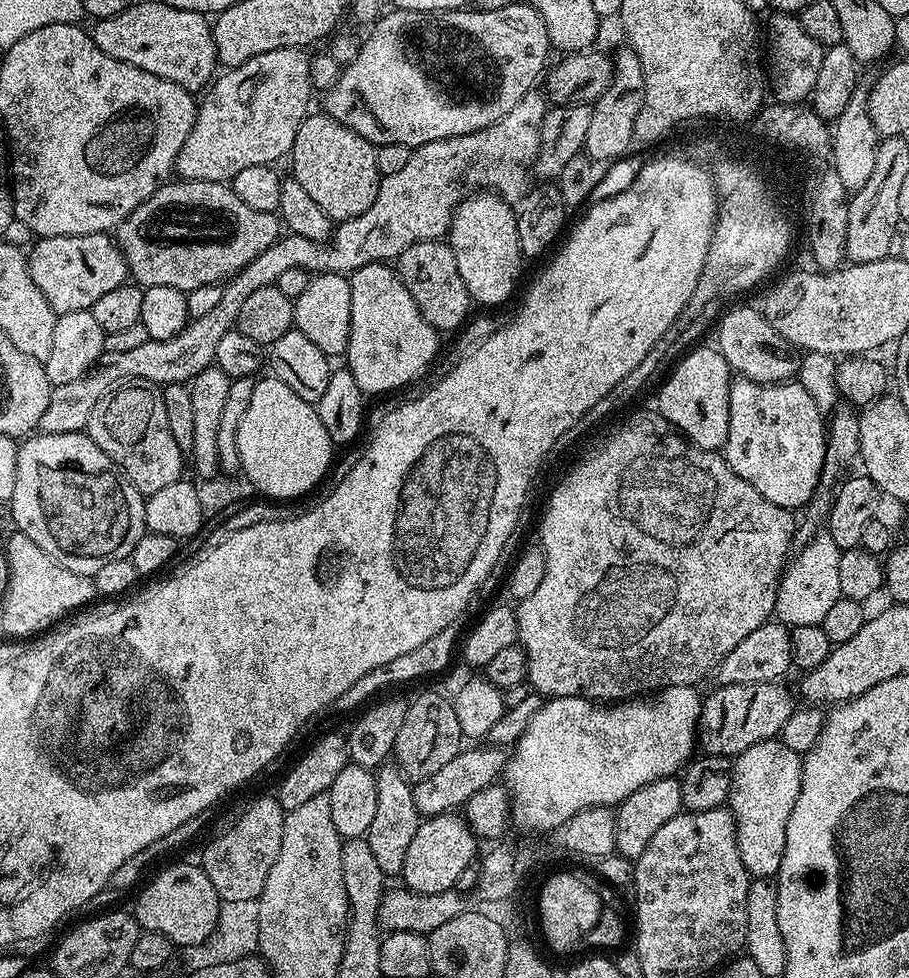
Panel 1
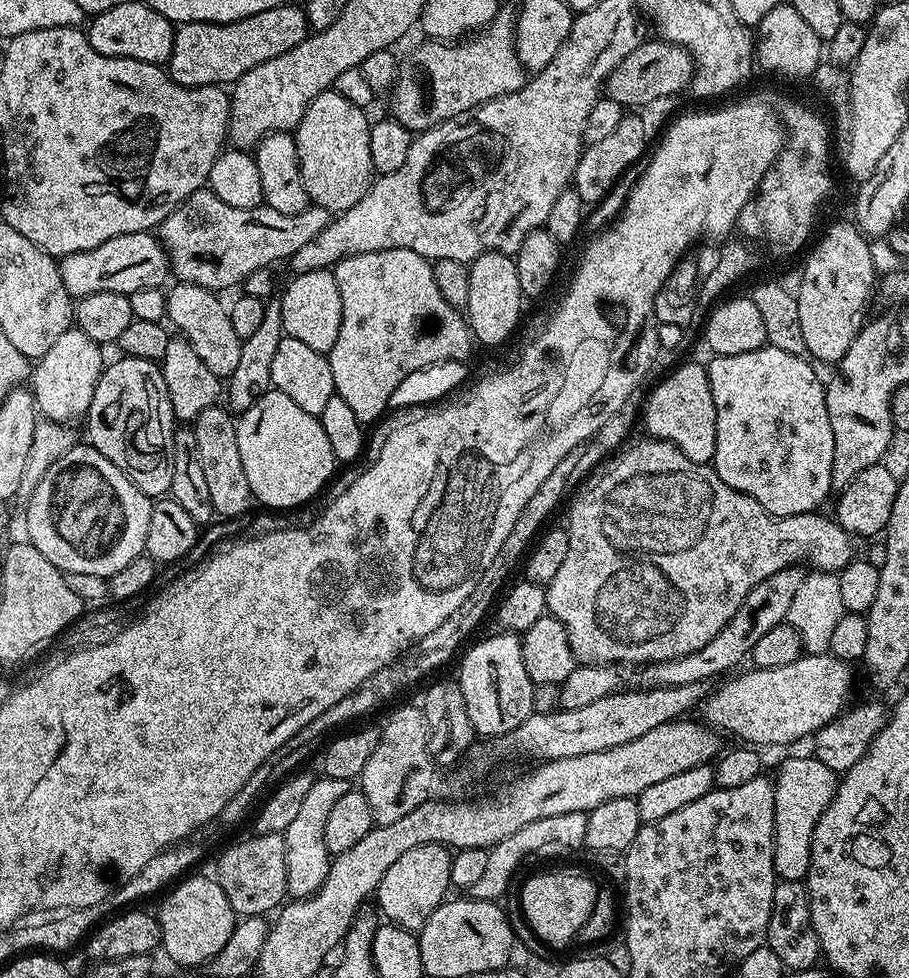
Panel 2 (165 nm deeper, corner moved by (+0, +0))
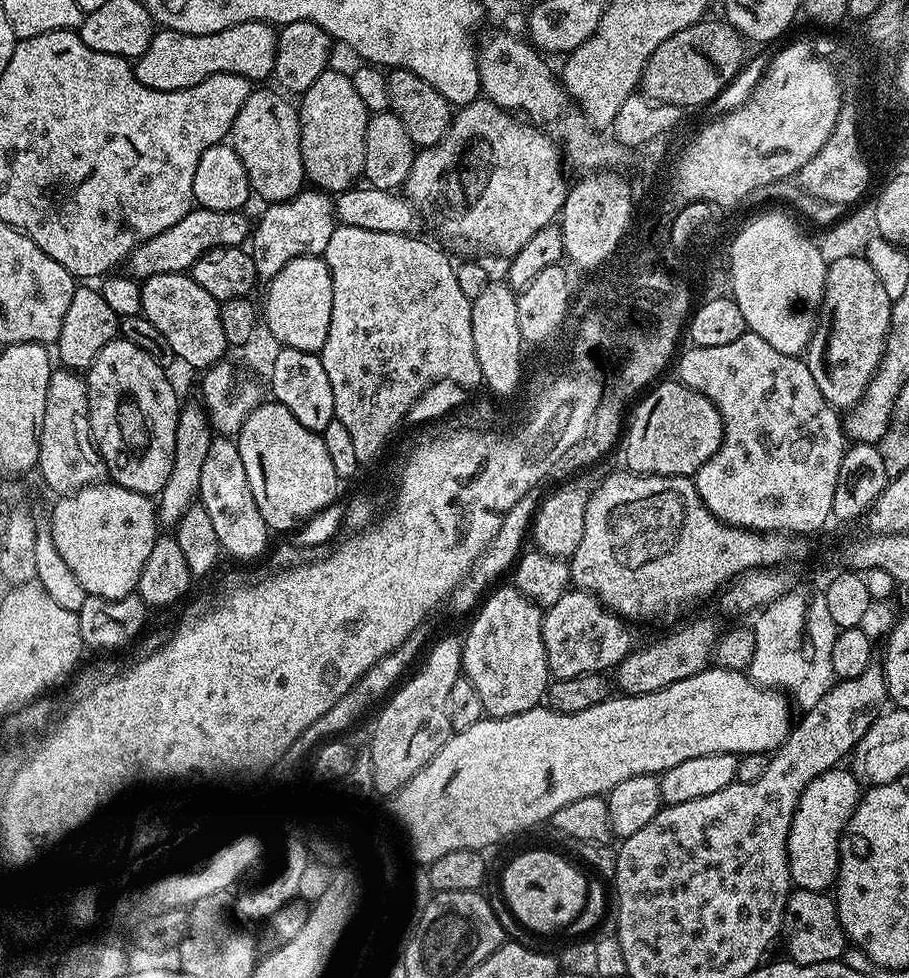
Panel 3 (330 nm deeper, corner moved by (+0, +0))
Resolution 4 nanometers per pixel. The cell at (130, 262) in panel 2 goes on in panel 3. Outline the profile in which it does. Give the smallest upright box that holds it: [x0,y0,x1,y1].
[126,206,250,278]

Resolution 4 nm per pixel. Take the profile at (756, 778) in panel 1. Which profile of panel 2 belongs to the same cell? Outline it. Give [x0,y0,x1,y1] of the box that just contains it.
[774,754,837,881]

